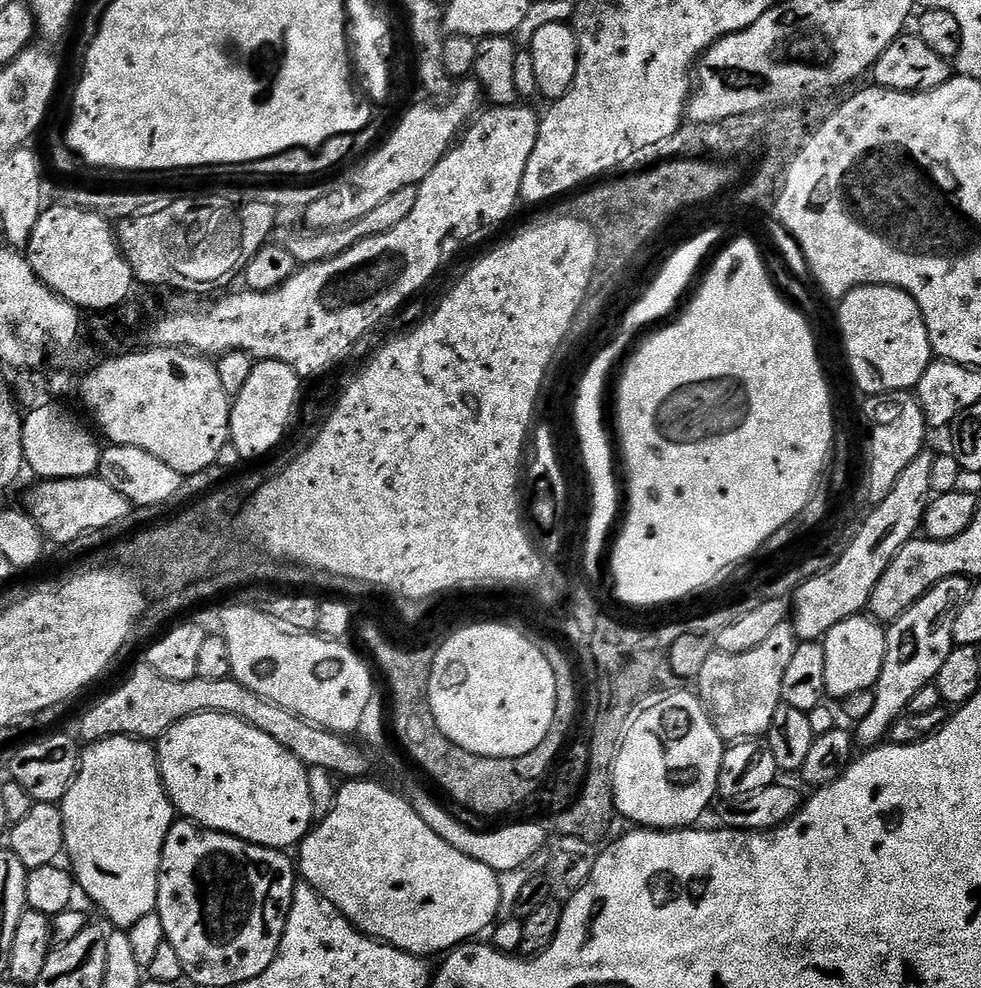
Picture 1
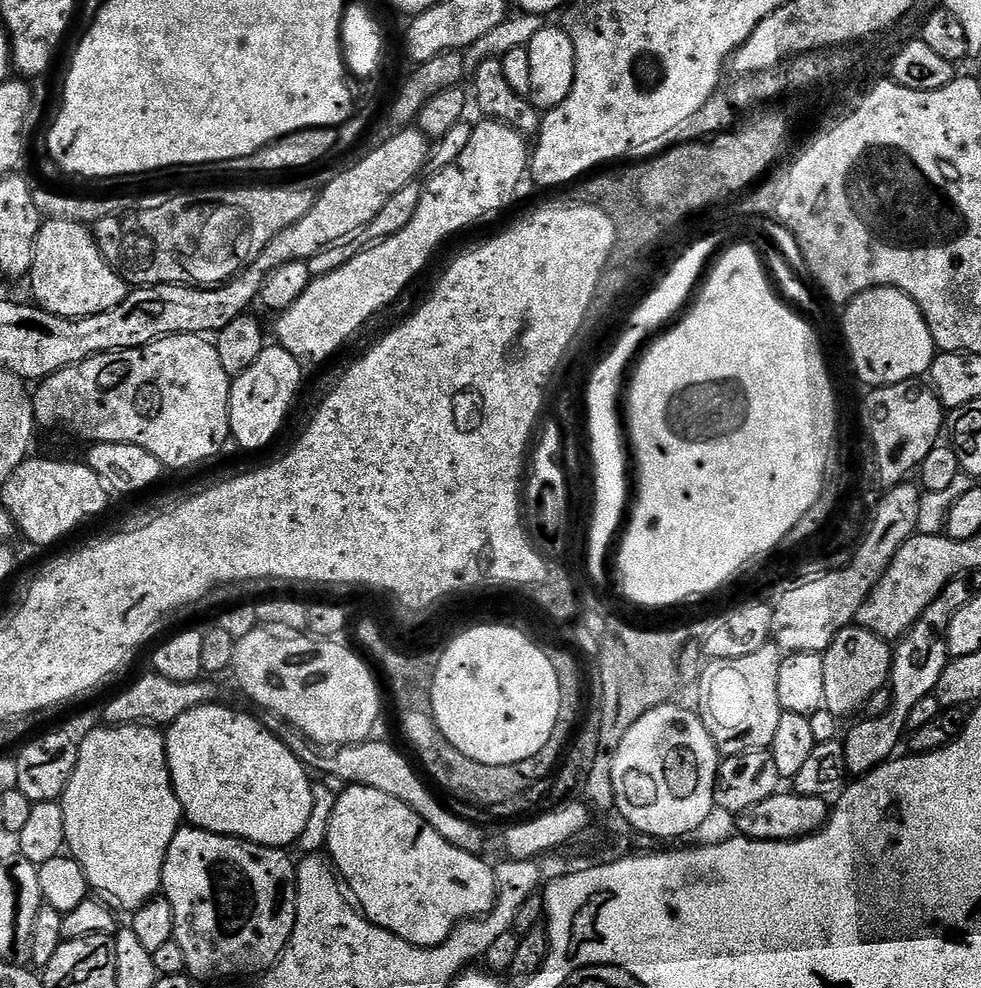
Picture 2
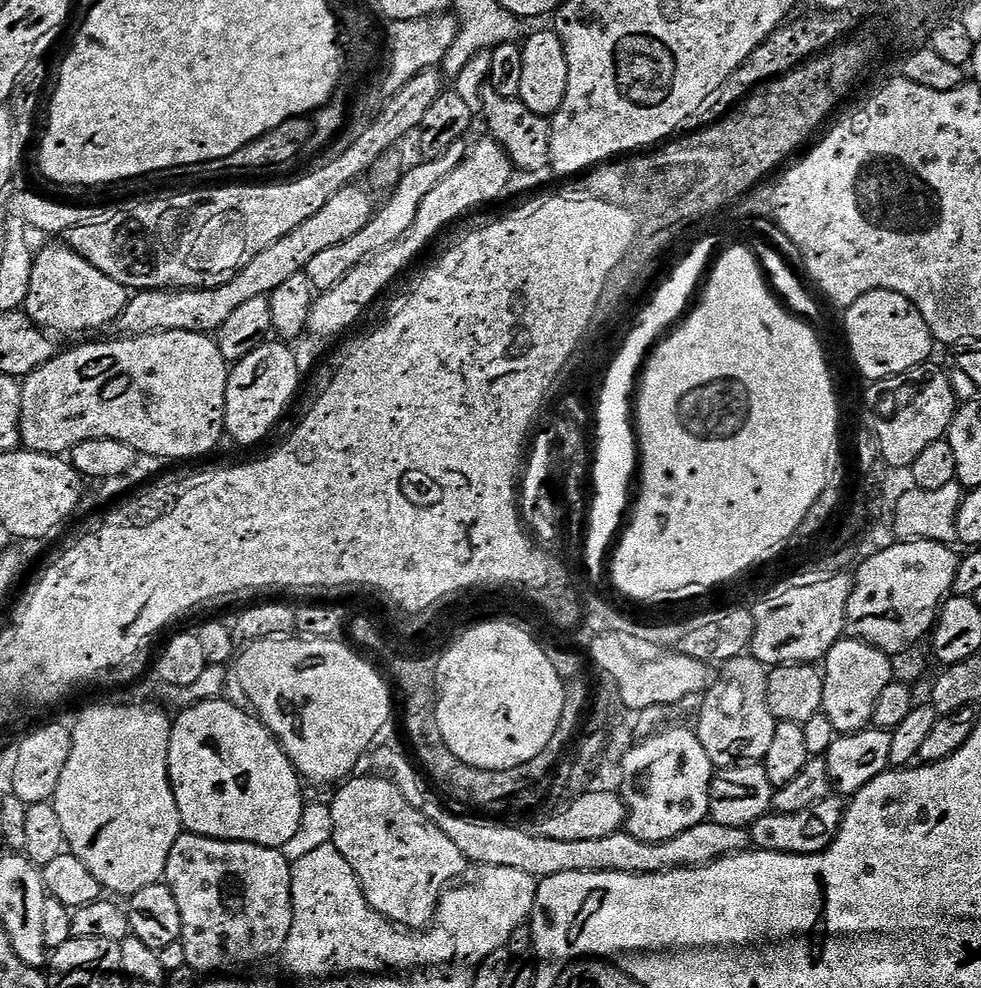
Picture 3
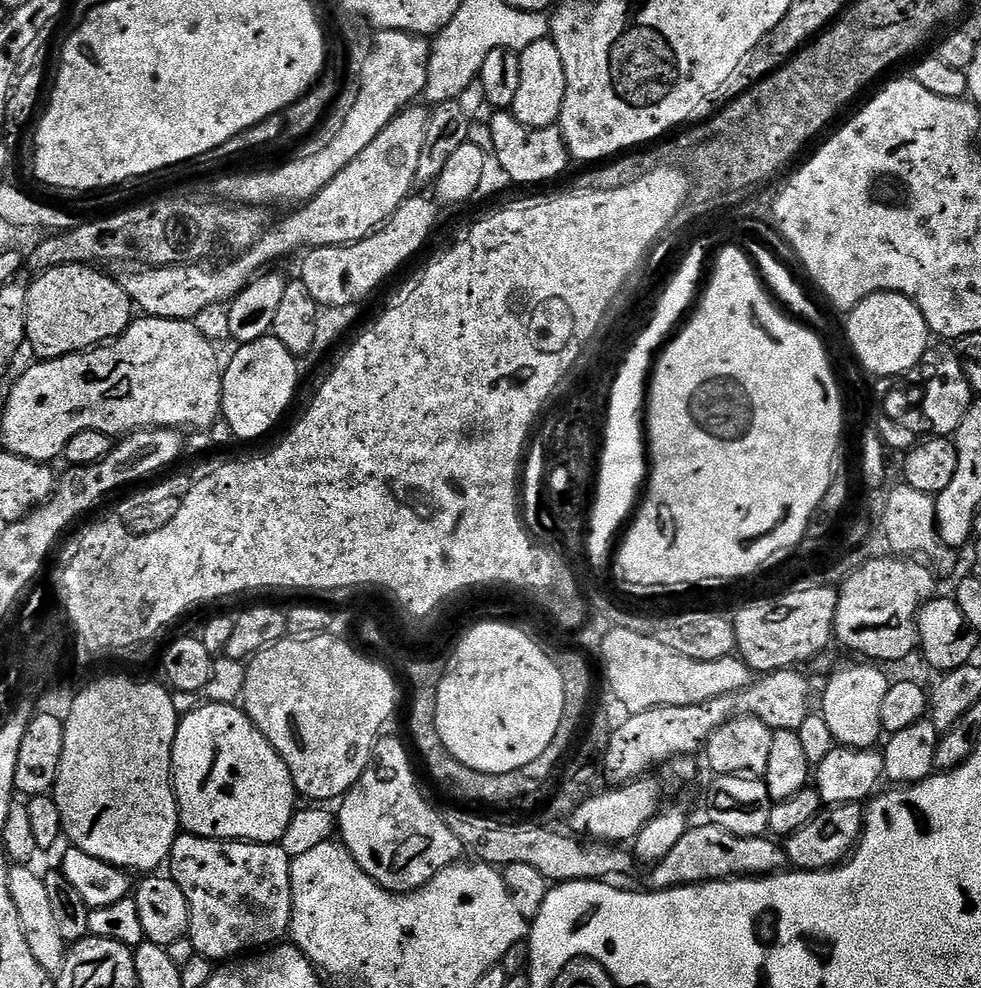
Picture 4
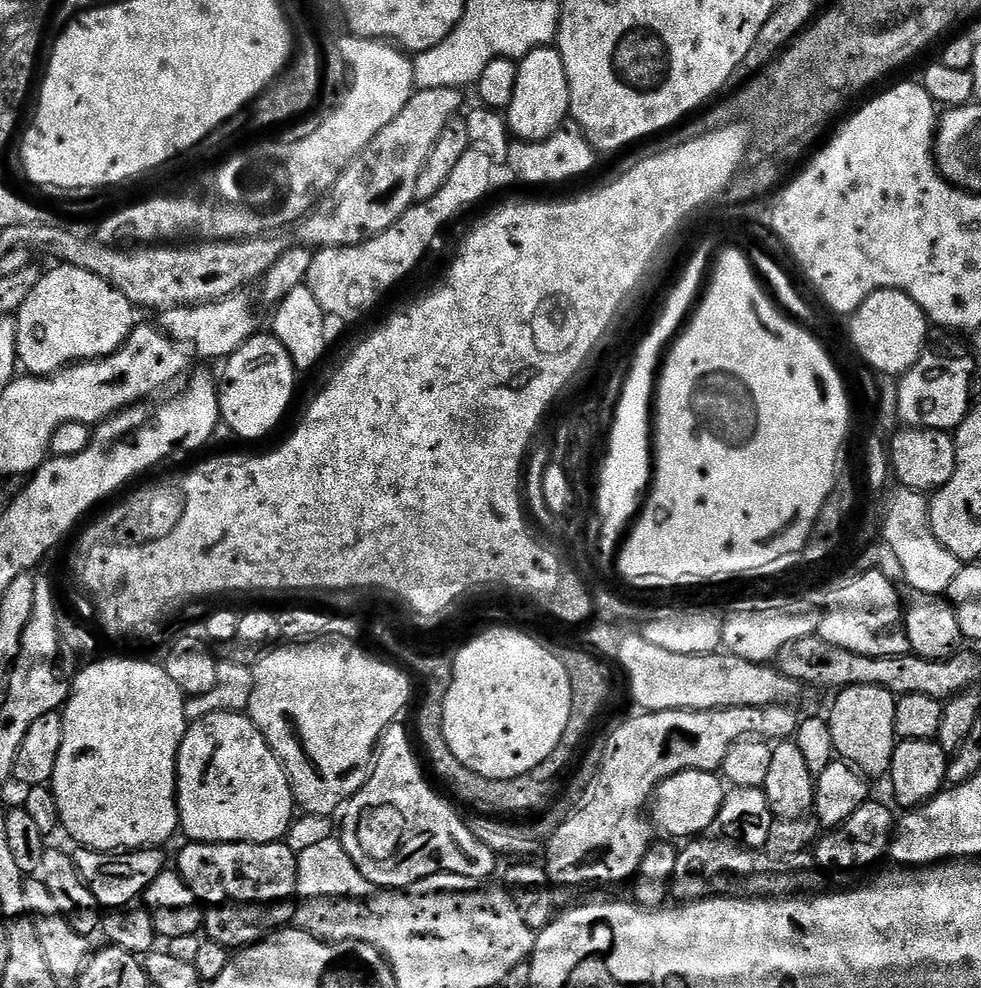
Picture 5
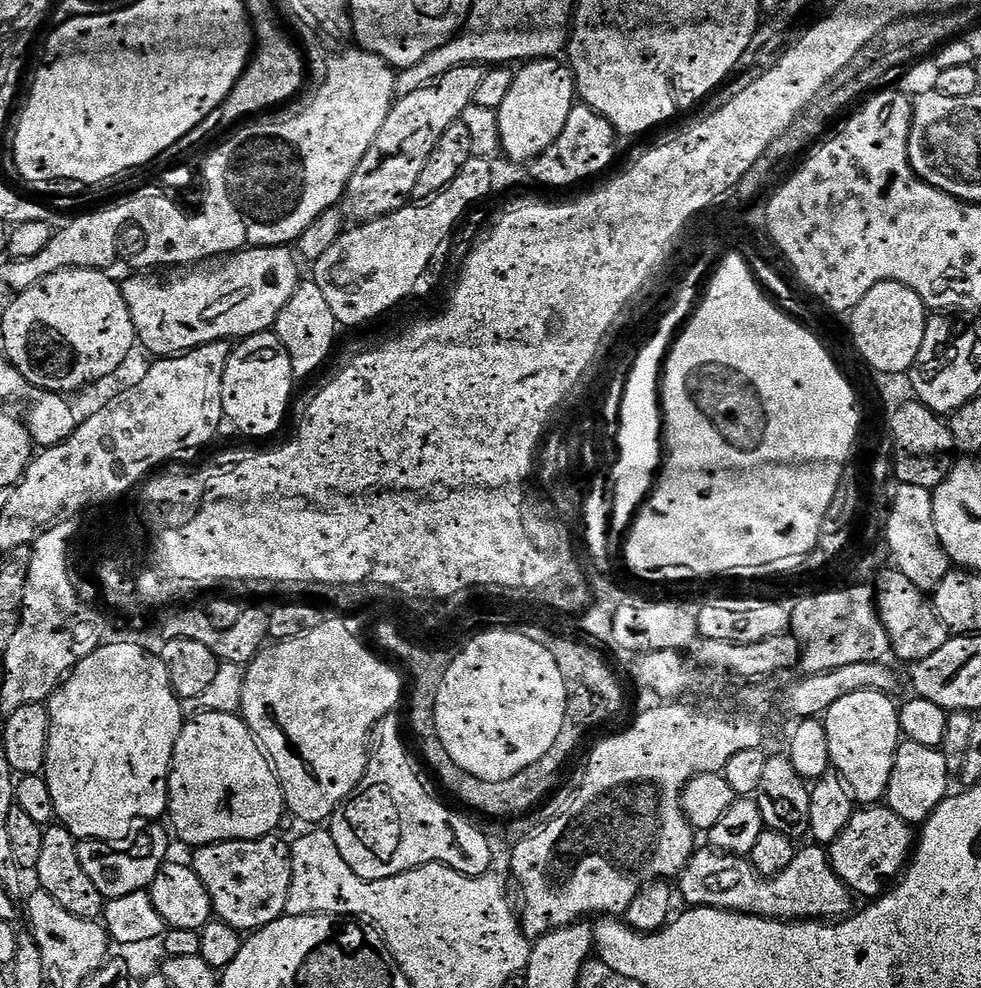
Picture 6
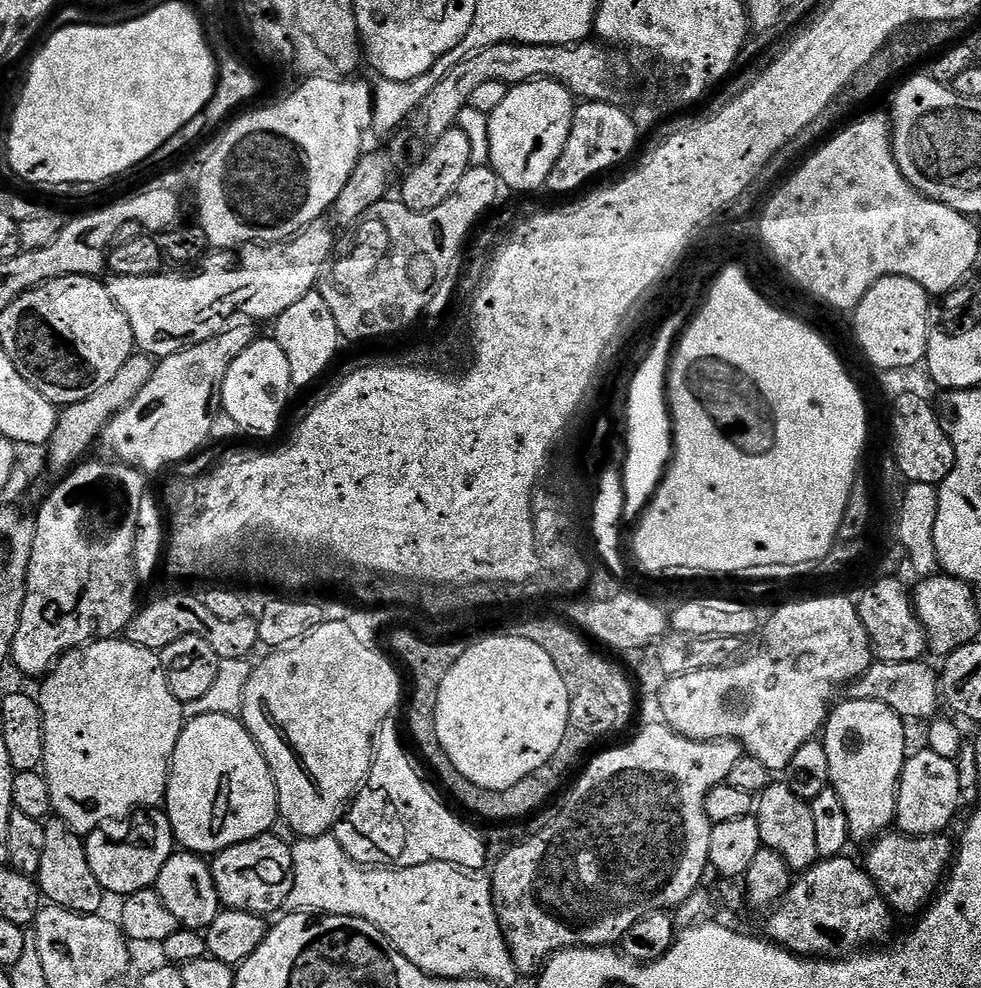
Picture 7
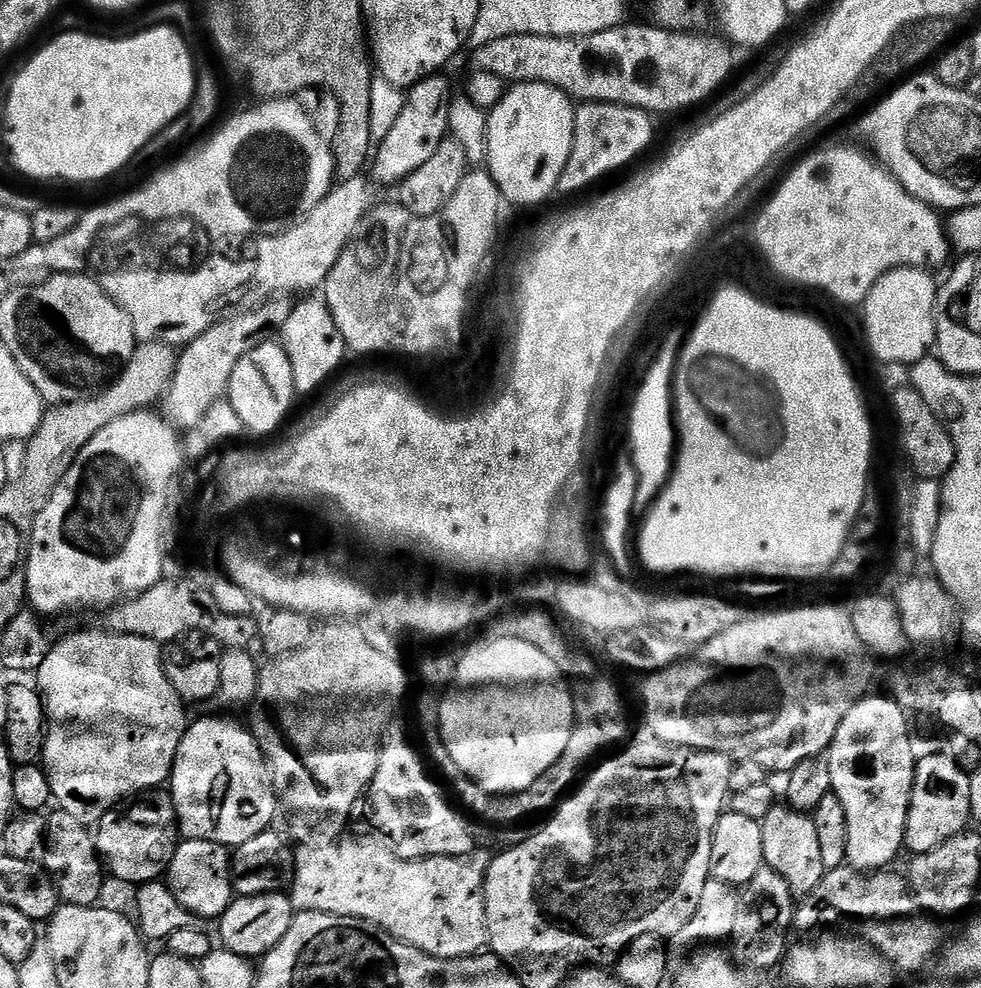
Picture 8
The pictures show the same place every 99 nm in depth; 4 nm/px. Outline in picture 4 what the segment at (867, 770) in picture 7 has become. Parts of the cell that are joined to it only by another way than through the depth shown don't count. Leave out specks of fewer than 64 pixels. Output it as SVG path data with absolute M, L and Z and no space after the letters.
M872 662L860 663L864 664L848 664L845 668L837 667L827 677L829 680L824 688L822 715L826 726L830 726L830 734L836 739L837 745L846 748L875 749L881 743L884 732L882 702L886 699L890 678L880 669L883 667Z

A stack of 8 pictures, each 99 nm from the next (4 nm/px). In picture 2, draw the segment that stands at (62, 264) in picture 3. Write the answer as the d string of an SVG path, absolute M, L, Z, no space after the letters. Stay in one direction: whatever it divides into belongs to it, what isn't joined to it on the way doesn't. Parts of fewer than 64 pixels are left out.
M45 219L38 230L30 281L32 296L44 311L67 320L114 310L128 297L130 285L106 262L93 229L69 220Z

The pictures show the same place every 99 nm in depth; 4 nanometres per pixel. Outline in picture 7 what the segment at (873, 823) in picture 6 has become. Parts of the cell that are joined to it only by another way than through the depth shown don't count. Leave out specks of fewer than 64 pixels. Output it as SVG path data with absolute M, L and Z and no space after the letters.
M889 830L867 845L866 867L887 901L891 911L916 918L931 905L942 881L947 877L954 859L951 835L906 836L899 830Z

